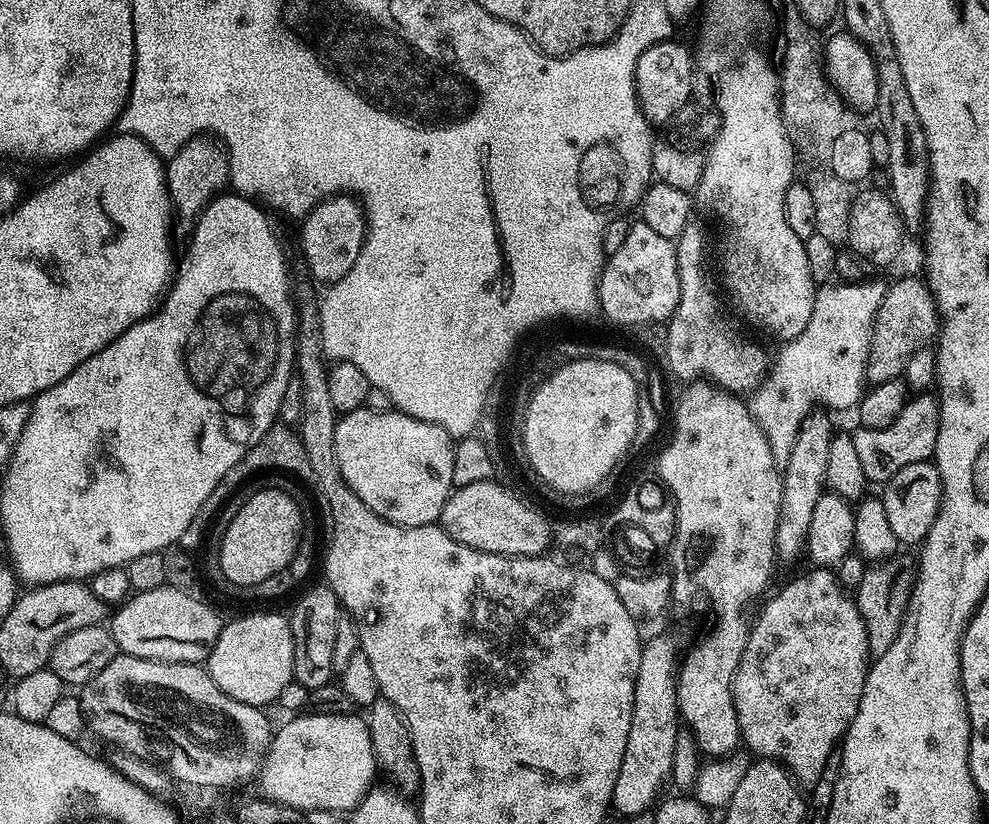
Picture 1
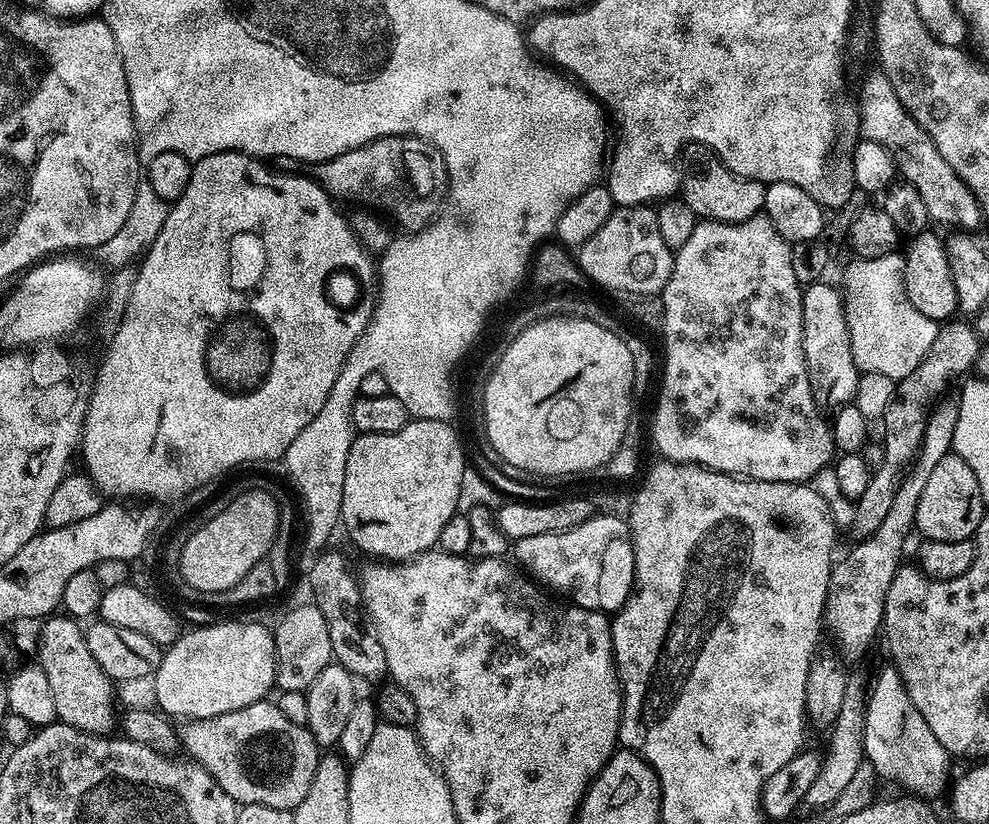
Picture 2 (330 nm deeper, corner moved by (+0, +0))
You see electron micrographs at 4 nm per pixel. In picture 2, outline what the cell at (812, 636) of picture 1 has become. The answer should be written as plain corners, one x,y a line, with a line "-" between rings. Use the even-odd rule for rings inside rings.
949,391
936,401
929,410
919,452
915,455
910,471
897,486
897,494
894,495
889,514
872,534
855,545
857,548
845,560
837,559
832,565
832,580
828,583
823,623
826,625
827,635
829,632
836,639
836,644
840,647
839,655
845,661
862,659
867,654
872,639
881,635
886,590
890,590
890,582
894,582
896,569
901,567
904,536
913,535
918,498
922,498
922,489
930,479
930,470
934,470
934,466
938,466
938,462
942,462
942,458
953,451
952,439
958,426
959,413
959,391

